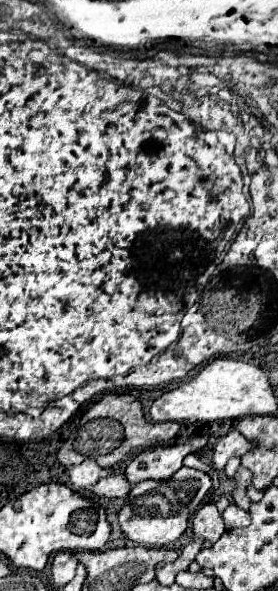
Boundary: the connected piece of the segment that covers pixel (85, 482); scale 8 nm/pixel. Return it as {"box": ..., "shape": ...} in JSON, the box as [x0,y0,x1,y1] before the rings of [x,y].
{"box":[69,457,101,491],"shape":[[[87,457],[79,465],[69,467],[69,483],[71,483],[71,489],[73,491],[87,491],[87,489],[91,489],[99,481],[99,477],[101,477],[99,473],[101,473],[101,467],[91,457]]]}

